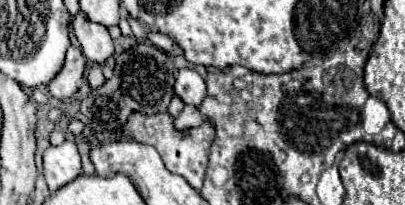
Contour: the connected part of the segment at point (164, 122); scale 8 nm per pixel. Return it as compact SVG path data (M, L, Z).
M169 113L163 115L131 115L131 119L127 121L125 133L129 135L129 139L151 145L159 151L165 167L171 173L177 173L181 177L187 179L187 183L195 189L203 187L203 177L205 177L205 169L207 169L207 155L209 155L209 147L211 147L211 139L213 139L213 127L209 123L203 123L197 129L191 129L191 133L187 137L183 137L179 131L173 129L173 119Z

